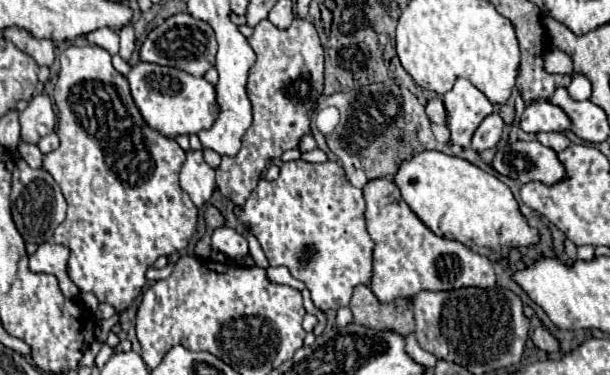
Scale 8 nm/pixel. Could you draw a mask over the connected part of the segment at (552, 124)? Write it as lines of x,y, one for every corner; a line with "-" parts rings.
535,101
525,107
519,125
525,133
541,133
541,131
565,131
571,127
571,121
557,105
549,101

